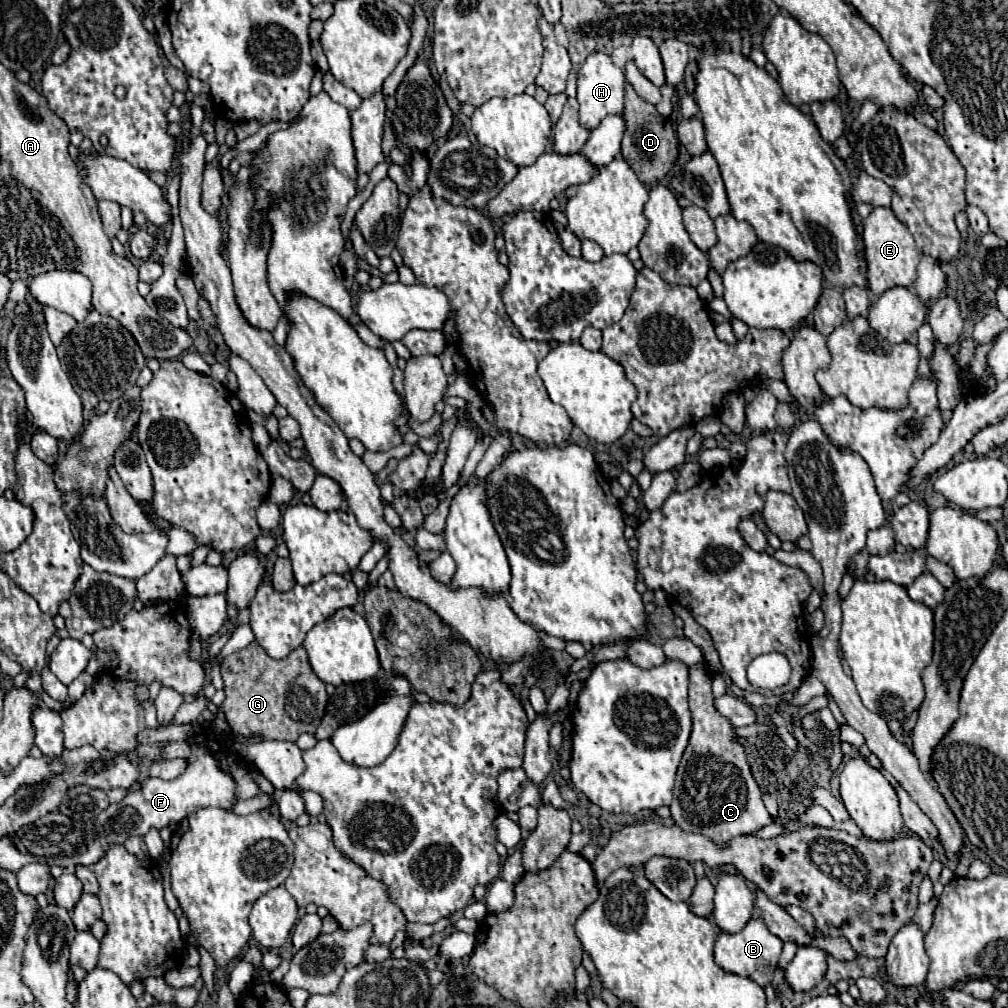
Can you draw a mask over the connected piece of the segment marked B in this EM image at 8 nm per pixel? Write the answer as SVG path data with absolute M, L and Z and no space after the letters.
M750 919L740 933L720 933L714 947L716 965L728 973L736 973L742 977L750 977L760 987L766 987L772 981L772 975L778 967L778 959L782 953L782 941L772 935L762 919Z

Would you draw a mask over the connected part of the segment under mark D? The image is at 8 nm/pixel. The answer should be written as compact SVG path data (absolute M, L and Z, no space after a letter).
M626 83L626 103L622 117L626 121L626 131L622 137L622 155L626 163L634 169L642 183L654 185L654 181L662 181L678 157L678 137L672 123L662 117L652 103L640 99L630 83Z

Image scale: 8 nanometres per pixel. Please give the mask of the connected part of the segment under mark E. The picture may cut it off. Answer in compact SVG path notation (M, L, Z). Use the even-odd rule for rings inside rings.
M874 207L872 213L862 219L864 227L864 247L866 247L866 259L868 259L868 283L870 291L880 297L886 289L904 285L912 287L916 281L916 267L920 263L920 253L916 249L916 243L910 235L910 231L900 223L890 207Z

